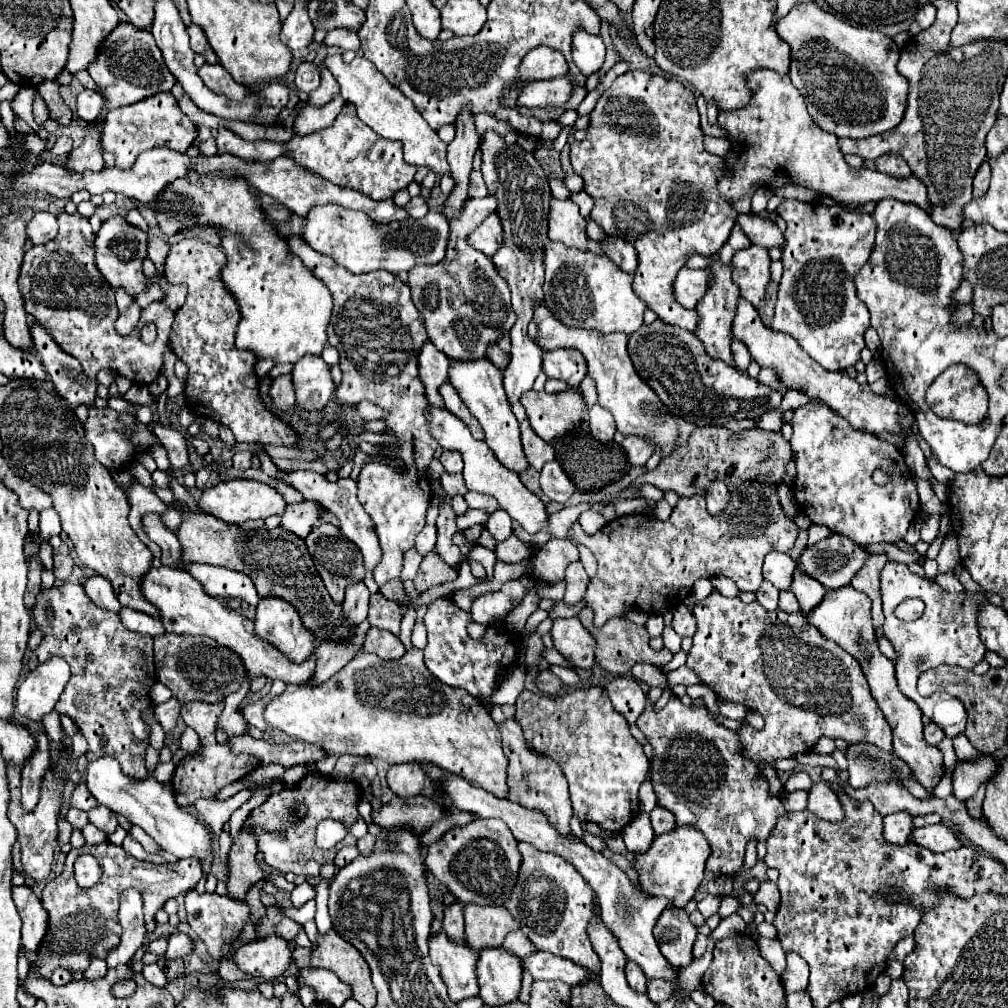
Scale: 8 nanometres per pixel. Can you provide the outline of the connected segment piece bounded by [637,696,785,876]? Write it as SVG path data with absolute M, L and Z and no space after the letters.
M671 696L667 706L661 710L653 710L653 704L647 702L645 712L637 718L637 726L653 746L651 784L657 794L657 804L675 814L677 826L689 824L705 834L711 844L707 870L715 874L735 874L743 864L745 844L751 838L765 840L771 834L777 818L785 814L781 800L769 796L769 784L759 782L759 778L751 778L751 774L755 774L755 766L741 756L737 732L719 726L705 706L691 710L689 706L683 706L677 696Z

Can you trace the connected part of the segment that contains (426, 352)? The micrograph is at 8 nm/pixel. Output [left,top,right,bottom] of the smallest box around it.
[419,342,449,408]

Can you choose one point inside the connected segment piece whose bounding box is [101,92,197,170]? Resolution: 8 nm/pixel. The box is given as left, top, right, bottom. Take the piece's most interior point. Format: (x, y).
(157, 121)

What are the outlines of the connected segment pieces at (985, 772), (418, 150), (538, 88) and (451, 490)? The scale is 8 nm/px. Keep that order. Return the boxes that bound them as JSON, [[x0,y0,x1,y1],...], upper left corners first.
[[953,756,997,800],[327,54,451,176],[519,78,571,106],[439,474,469,498]]

